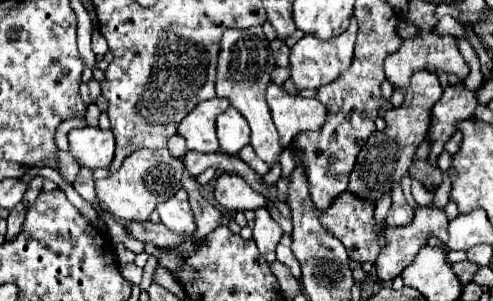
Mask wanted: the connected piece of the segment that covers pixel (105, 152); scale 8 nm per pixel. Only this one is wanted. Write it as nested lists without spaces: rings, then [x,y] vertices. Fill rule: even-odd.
[[[82,127],[68,133],[70,153],[82,167],[108,167],[114,159],[114,135],[98,127]]]

